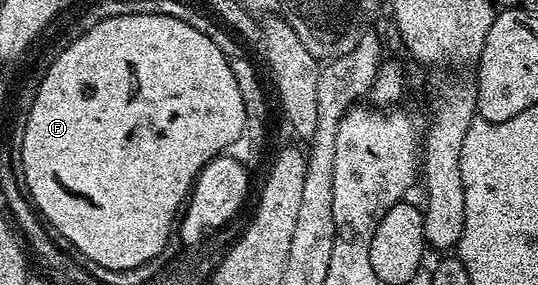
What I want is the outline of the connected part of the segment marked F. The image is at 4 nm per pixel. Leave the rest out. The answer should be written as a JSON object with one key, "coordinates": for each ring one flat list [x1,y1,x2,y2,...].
{"coordinates":[[116,16,99,21,94,29,83,33,73,44,63,48,40,75,40,79,41,85,29,111,21,149,27,196,33,208,65,244,73,243,89,264,106,269,134,269,150,261,150,257,158,257,158,253,169,246,168,234,171,231,173,234,178,212,185,206,200,171,216,156,223,156,243,131,243,99,235,75,231,72,230,60,222,53,222,49,218,49,218,45,214,45,214,41,210,41,210,37,205,37,203,33,198,33,198,29,191,28,175,17]]}

